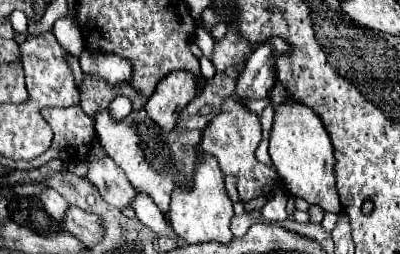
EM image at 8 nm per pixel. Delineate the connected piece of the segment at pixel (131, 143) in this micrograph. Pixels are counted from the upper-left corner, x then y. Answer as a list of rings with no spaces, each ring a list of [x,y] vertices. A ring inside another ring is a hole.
[[[102,111],[94,117],[96,121],[96,133],[98,139],[108,153],[116,161],[118,167],[124,169],[128,181],[138,189],[150,193],[154,203],[162,209],[162,213],[168,213],[170,209],[170,195],[174,191],[174,175],[178,171],[186,171],[186,177],[190,179],[190,171],[194,169],[194,147],[202,139],[202,131],[162,131],[154,121],[146,115],[146,111],[132,111],[126,119],[114,121],[110,119],[108,111]]]

